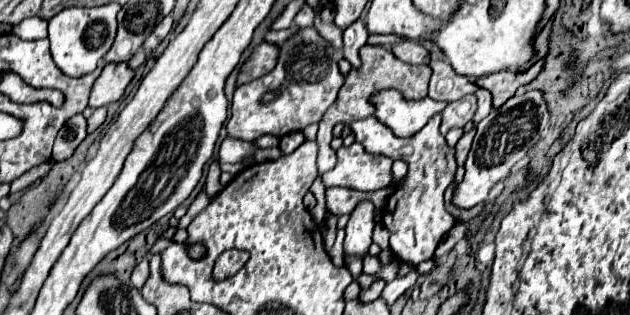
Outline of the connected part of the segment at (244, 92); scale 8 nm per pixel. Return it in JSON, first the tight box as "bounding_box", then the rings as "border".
{"bounding_box":[227,28,343,140],"border":[[[303,28],[297,32],[297,36],[291,36],[279,46],[279,60],[275,70],[269,74],[273,82],[265,86],[265,78],[253,80],[249,84],[243,84],[237,88],[231,104],[231,118],[227,122],[227,134],[229,138],[239,138],[239,140],[257,140],[259,136],[273,134],[277,138],[283,138],[289,132],[303,132],[313,122],[319,122],[327,108],[337,100],[337,92],[343,84],[343,74],[339,72],[337,60],[333,58],[335,50],[333,46],[319,36],[315,28]]]}

